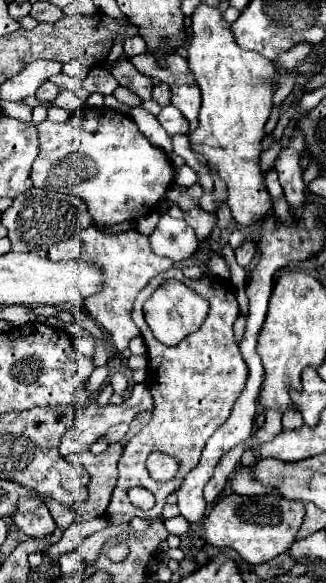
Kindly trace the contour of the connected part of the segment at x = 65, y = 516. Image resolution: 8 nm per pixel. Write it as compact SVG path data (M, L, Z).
M37 495L37 497L39 497L39 499L45 499L45 505L49 507L49 511L51 511L51 515L53 515L57 527L67 529L67 527L75 521L75 515L73 515L67 507L63 507L61 503L57 503L57 501L53 501L53 499L45 497L45 495Z

